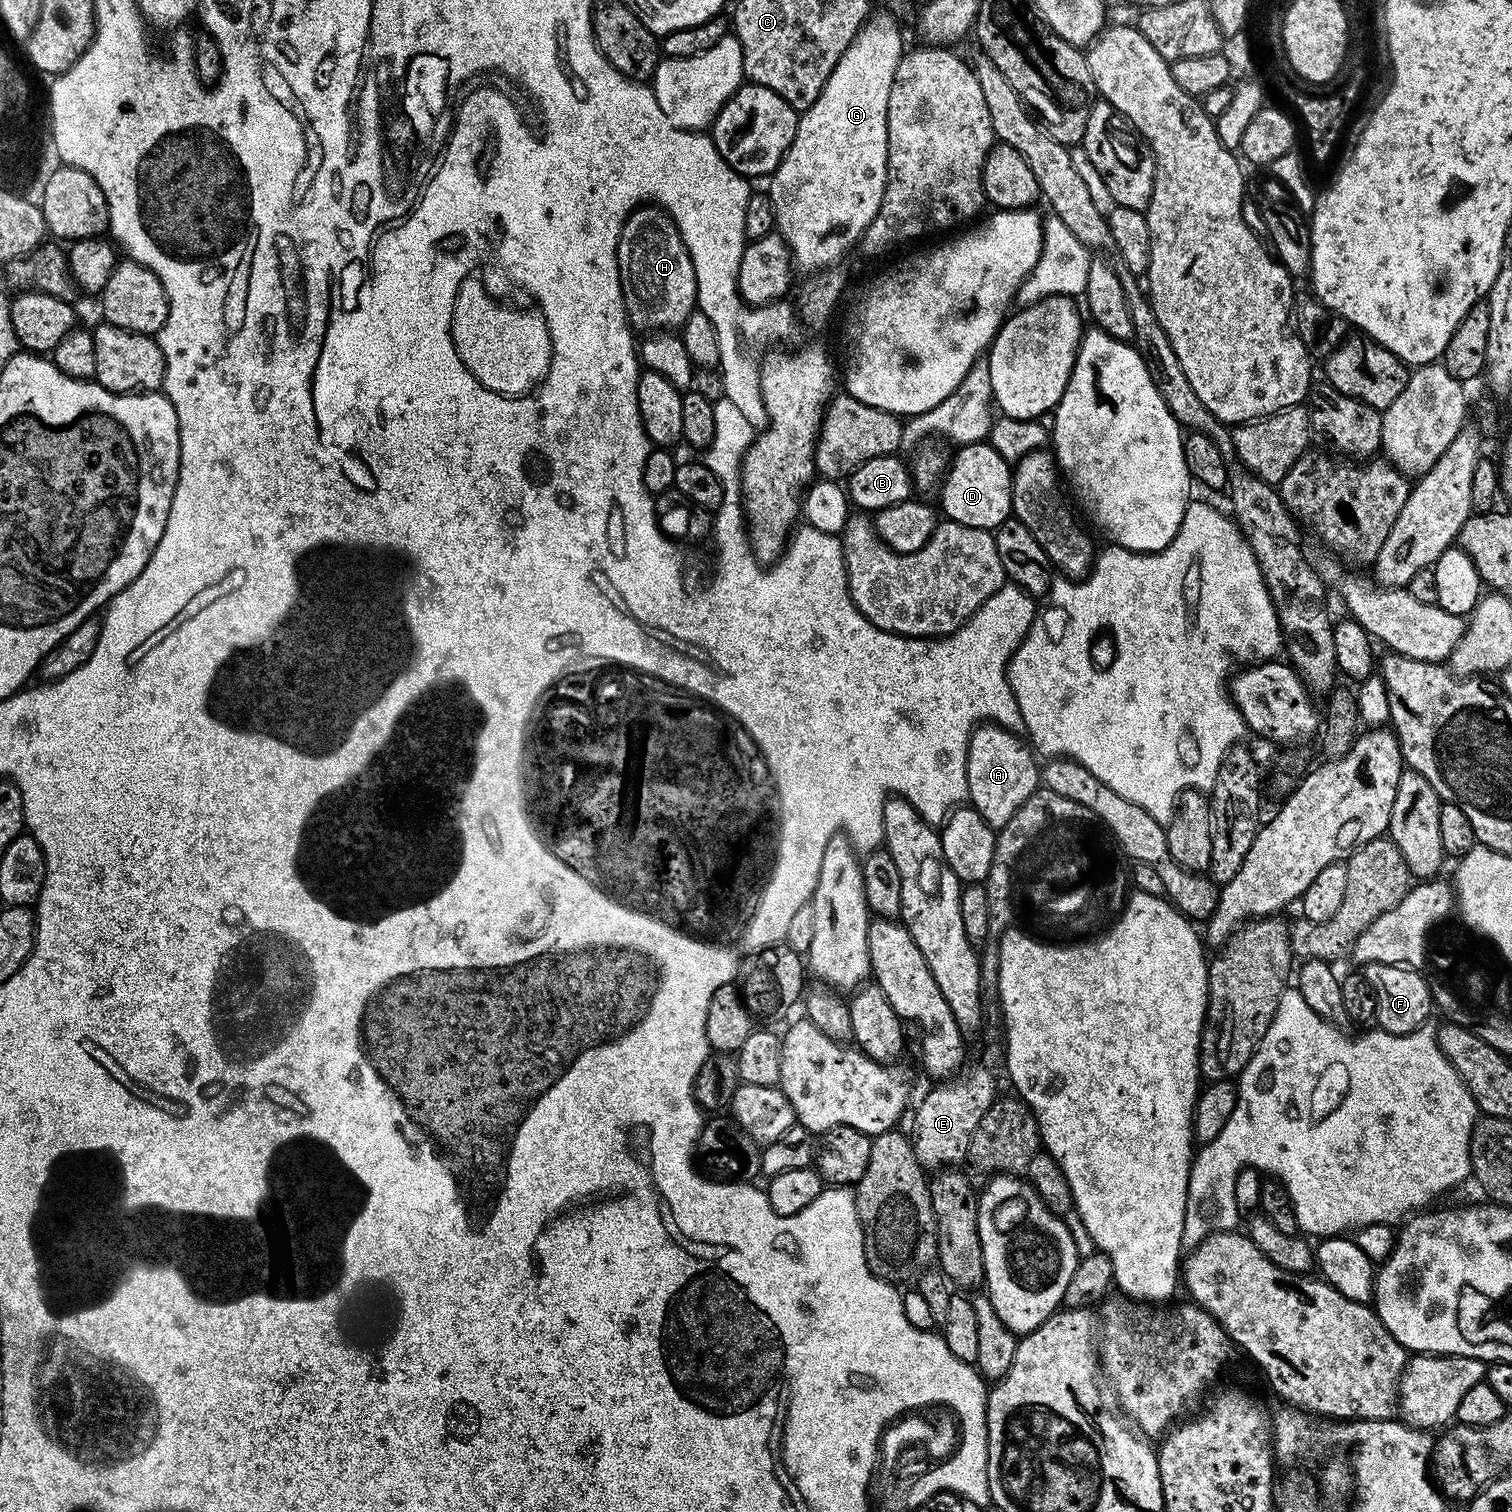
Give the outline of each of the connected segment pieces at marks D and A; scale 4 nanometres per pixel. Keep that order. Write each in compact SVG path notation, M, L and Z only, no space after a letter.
M988 442L966 444L955 451L956 457L951 457L939 489L943 515L962 526L995 530L1012 516L1013 465Z
M985 722L974 729L968 743L967 803L993 830L1004 828L1006 822L1018 814L1020 807L1036 795L1042 784L1041 765L1036 765L1033 749L1020 738L1017 733L1009 732L998 724Z

